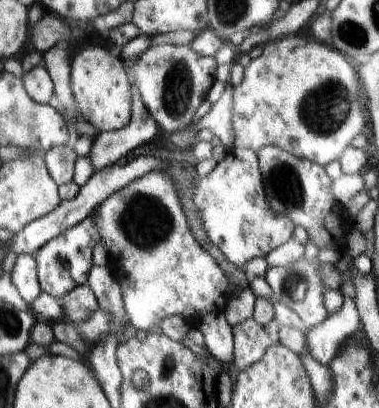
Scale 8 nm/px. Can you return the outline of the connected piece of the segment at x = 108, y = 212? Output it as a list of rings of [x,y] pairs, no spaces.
[[[153,171],[135,179],[118,193],[108,196],[97,207],[94,217],[101,231],[101,245],[109,253],[107,268],[121,287],[125,317],[140,334],[159,330],[160,321],[170,315],[180,315],[190,327],[198,327],[204,314],[224,314],[232,296],[229,281],[192,235],[170,172]]]

